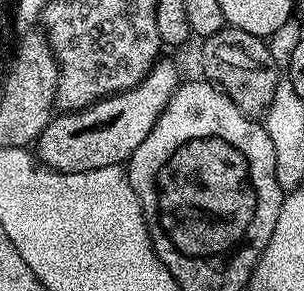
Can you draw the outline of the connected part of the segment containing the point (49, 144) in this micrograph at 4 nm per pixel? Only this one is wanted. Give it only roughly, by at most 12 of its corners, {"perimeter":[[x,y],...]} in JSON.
{"perimeter":[[160,59],[132,89],[52,116],[38,160],[123,165],[180,84]]}

